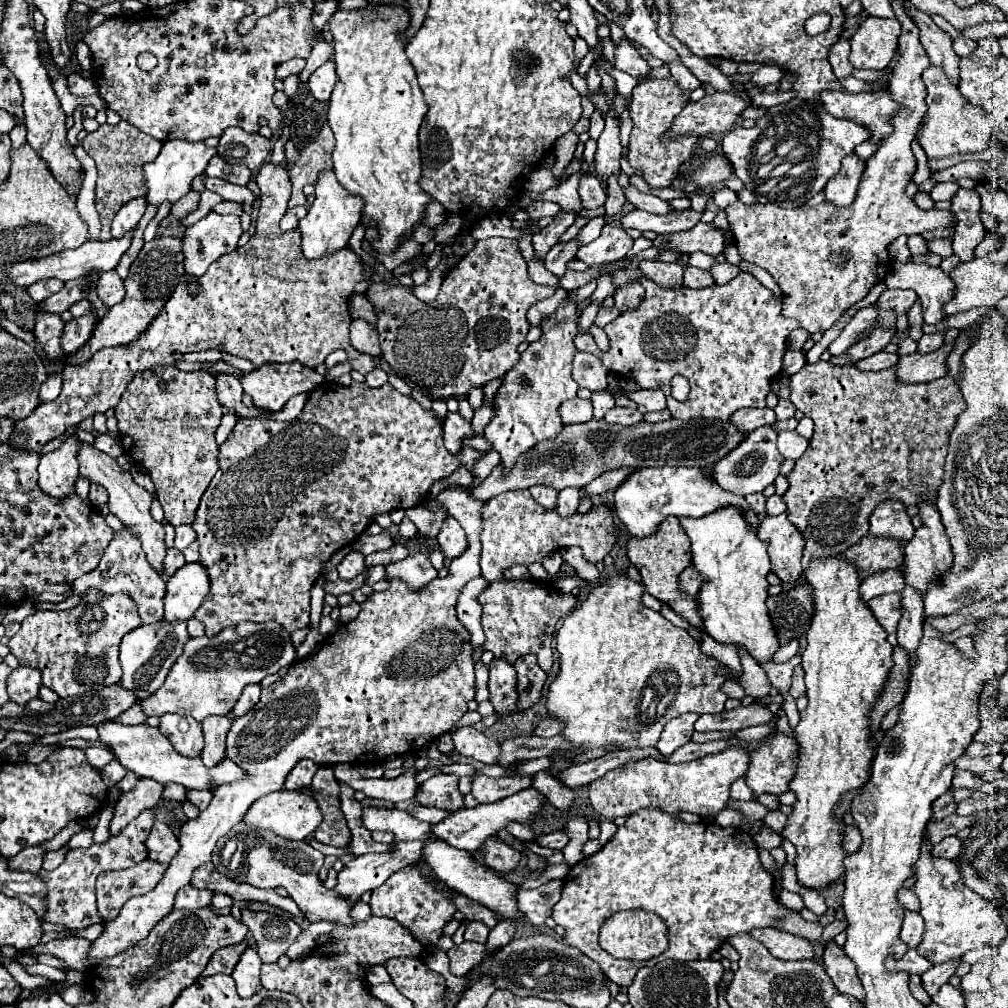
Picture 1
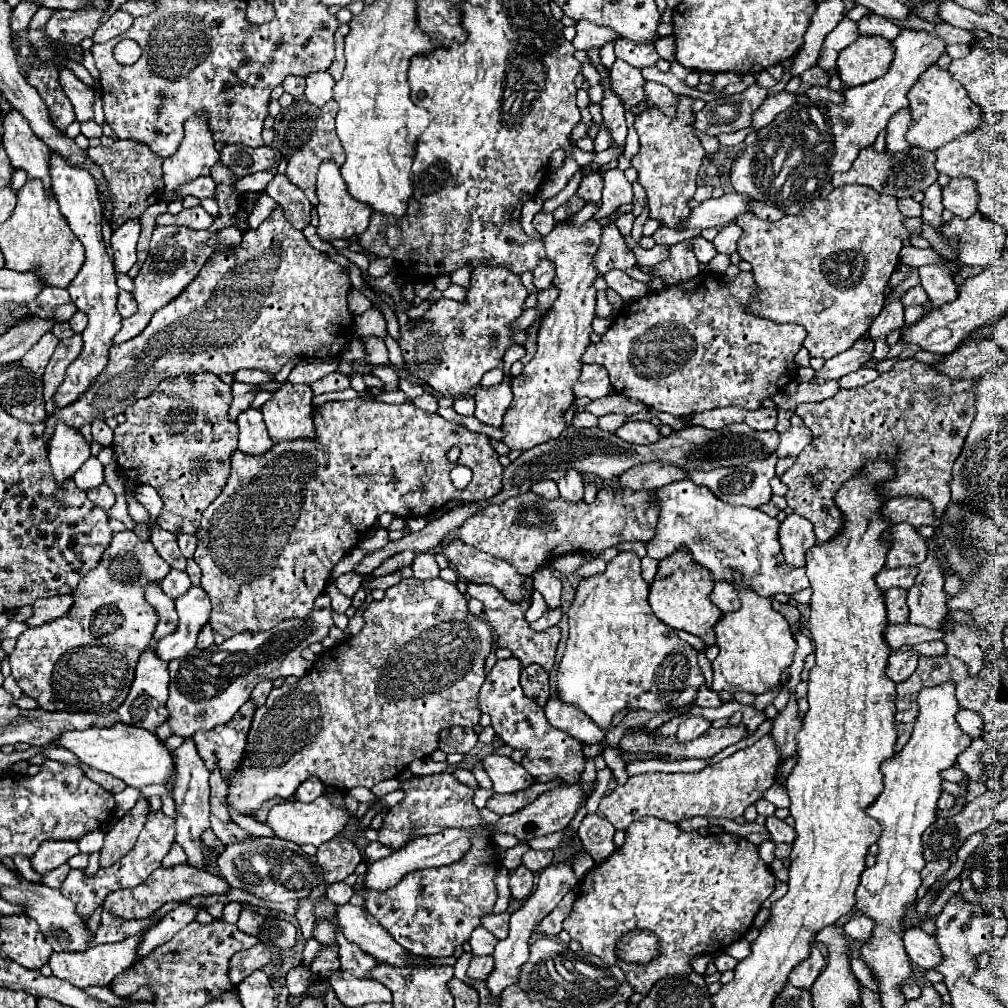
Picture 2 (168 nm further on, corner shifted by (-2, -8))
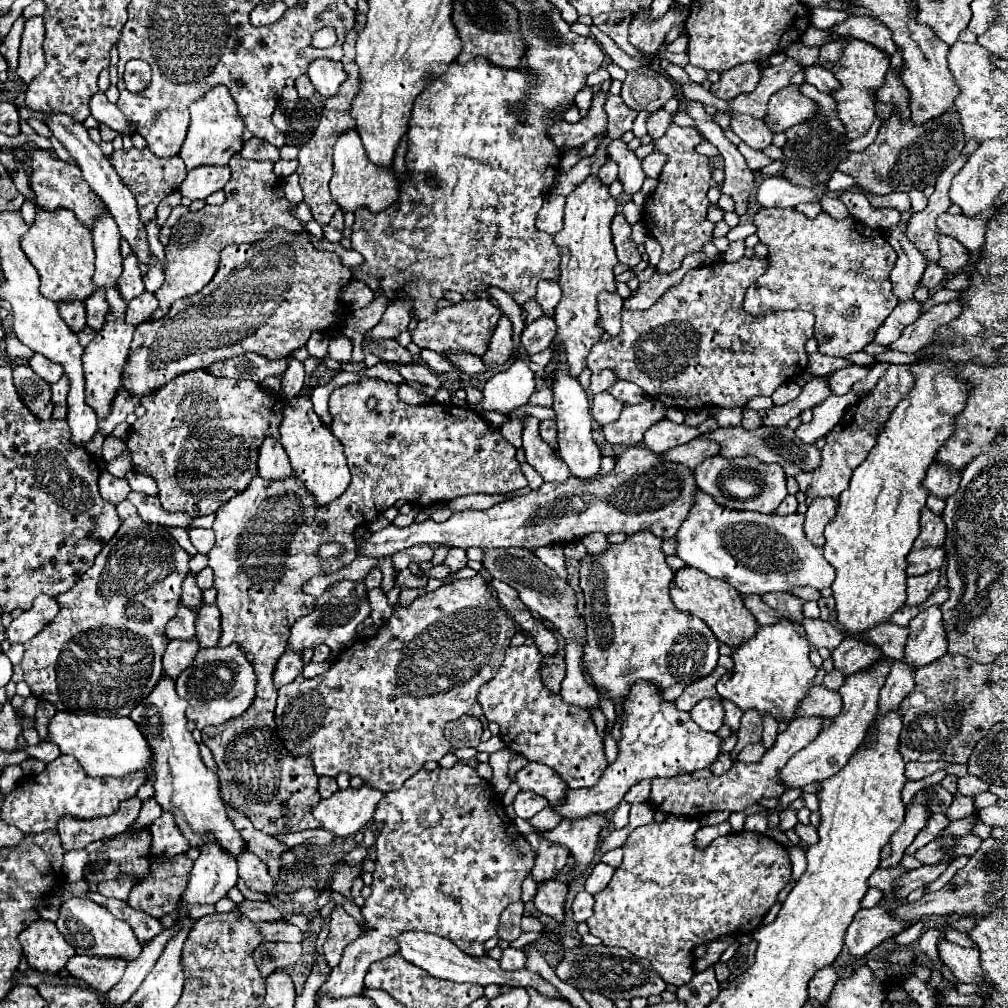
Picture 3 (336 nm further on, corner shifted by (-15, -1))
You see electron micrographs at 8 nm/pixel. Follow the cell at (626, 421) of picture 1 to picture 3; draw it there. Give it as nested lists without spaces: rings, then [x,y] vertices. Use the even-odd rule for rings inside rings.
[[[664,419],[664,421],[660,421],[660,425],[652,425],[652,429],[648,429],[648,433],[644,435],[644,445],[648,449],[652,449],[654,453],[664,453],[664,451],[684,445],[696,437],[700,437],[700,431],[696,427],[676,425],[672,421]]]

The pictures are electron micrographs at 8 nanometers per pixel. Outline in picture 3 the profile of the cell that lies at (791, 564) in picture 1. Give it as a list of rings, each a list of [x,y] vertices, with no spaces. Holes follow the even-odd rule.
[[[834,497],[814,499],[808,505],[806,521],[804,521],[804,533],[816,547],[824,545],[824,527],[834,517],[834,513],[836,513],[836,499]]]

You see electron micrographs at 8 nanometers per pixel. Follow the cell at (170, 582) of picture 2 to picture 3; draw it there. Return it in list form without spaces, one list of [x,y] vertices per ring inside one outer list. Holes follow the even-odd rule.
[[[188,573],[188,577],[184,579],[184,585],[182,585],[182,603],[190,609],[198,609],[200,603],[202,603],[202,591],[198,589],[196,579],[190,573]]]

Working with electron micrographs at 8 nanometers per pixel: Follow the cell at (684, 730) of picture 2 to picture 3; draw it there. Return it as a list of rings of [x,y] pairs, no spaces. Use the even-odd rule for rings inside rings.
[[[702,699],[700,703],[696,703],[696,707],[690,711],[690,715],[702,729],[714,733],[722,727],[722,719],[724,719],[722,701],[720,699]]]

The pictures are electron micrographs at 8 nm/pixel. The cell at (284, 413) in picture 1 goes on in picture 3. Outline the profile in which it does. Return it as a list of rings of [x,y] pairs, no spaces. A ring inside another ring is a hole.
[[[266,437],[264,445],[260,447],[258,455],[258,475],[262,479],[288,479],[292,475],[292,467],[288,461],[288,455],[284,453],[284,447],[280,441]]]

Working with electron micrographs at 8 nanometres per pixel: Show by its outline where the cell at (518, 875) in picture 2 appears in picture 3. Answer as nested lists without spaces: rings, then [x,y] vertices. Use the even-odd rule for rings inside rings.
[[[546,881],[538,885],[534,905],[542,915],[552,917],[556,923],[564,923],[564,903],[568,895],[568,885],[562,881]]]

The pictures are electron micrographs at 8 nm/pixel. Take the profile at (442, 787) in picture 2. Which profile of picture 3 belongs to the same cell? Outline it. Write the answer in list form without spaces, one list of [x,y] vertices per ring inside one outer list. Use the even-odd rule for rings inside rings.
[[[458,761],[454,767],[450,767],[450,769],[442,769],[442,767],[438,767],[438,769],[434,769],[434,771],[422,769],[420,773],[412,775],[412,777],[402,785],[402,789],[388,793],[388,795],[380,801],[380,805],[378,805],[376,811],[374,811],[374,821],[376,821],[376,823],[382,823],[382,829],[380,829],[380,835],[378,835],[378,839],[376,839],[376,871],[372,873],[372,877],[374,877],[374,881],[372,881],[372,895],[366,899],[366,903],[364,903],[364,907],[362,907],[362,917],[364,917],[364,921],[362,921],[362,935],[360,935],[356,941],[352,941],[352,943],[346,945],[340,965],[334,967],[334,969],[330,971],[326,983],[320,987],[318,995],[320,995],[320,993],[328,993],[328,995],[332,995],[332,997],[360,995],[362,989],[364,989],[364,977],[366,977],[366,973],[368,973],[368,967],[370,967],[374,961],[382,961],[382,959],[386,959],[386,957],[398,953],[398,943],[396,943],[396,939],[398,939],[398,935],[404,933],[404,931],[434,933],[434,935],[440,935],[440,937],[450,939],[452,943],[456,943],[460,949],[464,949],[466,953],[470,953],[470,955],[474,955],[474,957],[486,955],[484,943],[486,943],[490,937],[496,935],[498,925],[500,925],[500,913],[502,913],[510,903],[514,903],[514,901],[520,899],[522,881],[530,875],[532,865],[534,865],[534,859],[536,859],[536,851],[530,847],[530,843],[526,841],[526,837],[518,833],[516,827],[514,827],[514,833],[506,833],[506,829],[512,825],[512,821],[510,821],[510,817],[506,815],[504,805],[502,805],[502,799],[500,799],[500,795],[494,791],[492,783],[486,781],[486,779],[482,779],[482,777],[476,773],[474,767],[470,767],[470,765],[466,765],[466,763],[460,763],[460,761]]]

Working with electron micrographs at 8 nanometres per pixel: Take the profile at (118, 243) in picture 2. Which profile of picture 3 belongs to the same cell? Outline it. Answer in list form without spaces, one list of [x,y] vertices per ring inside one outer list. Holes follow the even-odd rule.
[[[136,255],[126,257],[122,275],[118,277],[118,291],[120,291],[120,297],[124,301],[132,301],[134,297],[138,297],[138,295],[144,293],[144,283],[142,283],[142,275],[138,271]]]

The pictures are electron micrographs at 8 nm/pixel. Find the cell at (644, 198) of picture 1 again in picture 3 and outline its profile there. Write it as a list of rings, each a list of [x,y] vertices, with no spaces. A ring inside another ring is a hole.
[[[614,139],[606,151],[608,151],[608,157],[614,159],[620,167],[618,179],[622,181],[624,191],[628,195],[634,195],[636,191],[640,191],[646,175],[642,171],[642,161],[634,155],[634,151],[630,151],[622,139]]]

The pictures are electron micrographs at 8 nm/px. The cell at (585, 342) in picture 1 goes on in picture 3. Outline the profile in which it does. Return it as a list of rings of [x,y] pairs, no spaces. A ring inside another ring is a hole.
[[[742,257],[740,261],[734,263],[726,263],[726,261],[714,261],[712,265],[706,267],[698,267],[692,269],[684,275],[682,283],[678,287],[668,289],[648,311],[632,311],[632,309],[624,309],[622,311],[622,329],[616,337],[610,337],[608,341],[600,341],[595,343],[587,357],[587,366],[592,373],[600,373],[604,369],[610,369],[616,373],[616,379],[624,379],[630,383],[636,383],[638,387],[642,387],[650,397],[662,401],[666,407],[676,407],[682,411],[690,411],[690,409],[706,409],[706,407],[744,407],[752,397],[758,395],[766,395],[770,397],[782,383],[796,379],[798,375],[802,375],[806,371],[808,365],[808,353],[804,349],[804,343],[812,337],[812,327],[814,327],[814,317],[808,311],[780,311],[780,313],[766,313],[766,315],[750,315],[744,311],[742,303],[744,303],[744,293],[746,289],[756,283],[756,279],[760,275],[766,273],[768,269],[768,259],[758,259],[758,257]]]

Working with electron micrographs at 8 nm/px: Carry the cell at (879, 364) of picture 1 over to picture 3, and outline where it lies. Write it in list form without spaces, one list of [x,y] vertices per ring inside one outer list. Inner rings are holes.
[[[854,365],[854,367],[846,367],[846,369],[838,369],[838,371],[830,373],[828,387],[830,387],[832,395],[848,393],[856,381],[860,381],[868,375],[868,371],[870,371],[870,367],[866,367],[866,365]]]

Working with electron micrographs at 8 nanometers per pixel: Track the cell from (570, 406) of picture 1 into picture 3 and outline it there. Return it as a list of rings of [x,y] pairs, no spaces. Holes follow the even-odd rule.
[[[610,393],[594,395],[594,399],[592,399],[592,417],[600,425],[608,425],[608,423],[616,421],[620,417],[622,409],[624,409],[624,403],[614,399]]]

